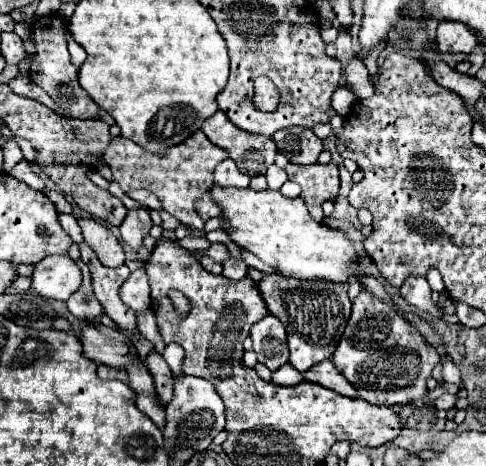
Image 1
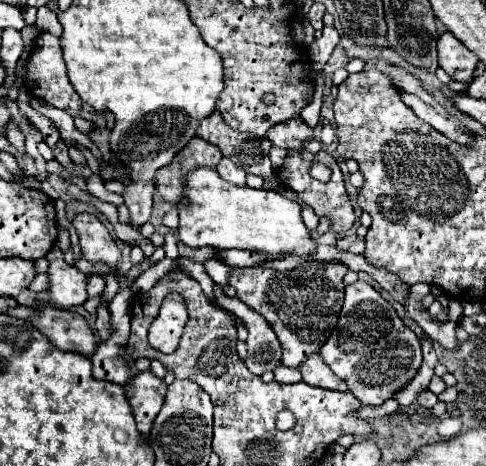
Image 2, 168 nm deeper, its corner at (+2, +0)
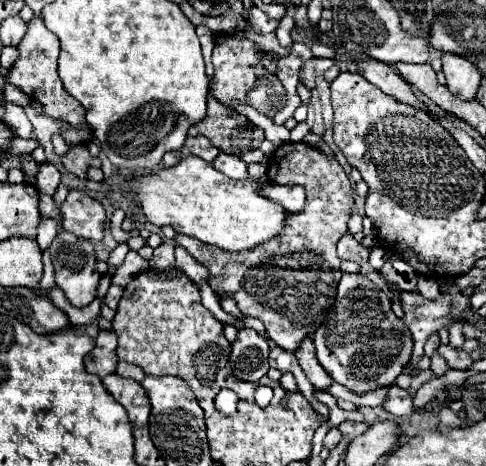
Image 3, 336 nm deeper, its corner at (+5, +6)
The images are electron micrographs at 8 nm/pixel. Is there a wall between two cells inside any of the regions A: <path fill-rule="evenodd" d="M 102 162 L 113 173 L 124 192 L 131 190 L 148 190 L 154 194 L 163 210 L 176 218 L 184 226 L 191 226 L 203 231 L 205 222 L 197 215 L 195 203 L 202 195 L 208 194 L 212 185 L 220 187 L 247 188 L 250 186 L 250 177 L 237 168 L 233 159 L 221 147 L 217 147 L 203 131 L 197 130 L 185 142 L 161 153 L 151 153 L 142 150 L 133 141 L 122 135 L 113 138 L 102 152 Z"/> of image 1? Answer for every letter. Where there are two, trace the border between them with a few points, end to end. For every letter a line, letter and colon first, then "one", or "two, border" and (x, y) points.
A: two, border (227, 158), (224, 158), (213, 170), (214, 183)

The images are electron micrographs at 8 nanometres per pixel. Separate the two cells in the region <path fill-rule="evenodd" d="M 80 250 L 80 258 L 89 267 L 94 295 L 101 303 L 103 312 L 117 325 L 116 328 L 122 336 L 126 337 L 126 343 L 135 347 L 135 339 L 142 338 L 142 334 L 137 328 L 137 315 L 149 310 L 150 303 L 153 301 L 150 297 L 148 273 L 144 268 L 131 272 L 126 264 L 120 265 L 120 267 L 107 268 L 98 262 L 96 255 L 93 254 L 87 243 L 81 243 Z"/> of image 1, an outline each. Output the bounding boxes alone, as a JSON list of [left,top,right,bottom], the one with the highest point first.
[[80,243,142,347],[119,268,153,314]]

